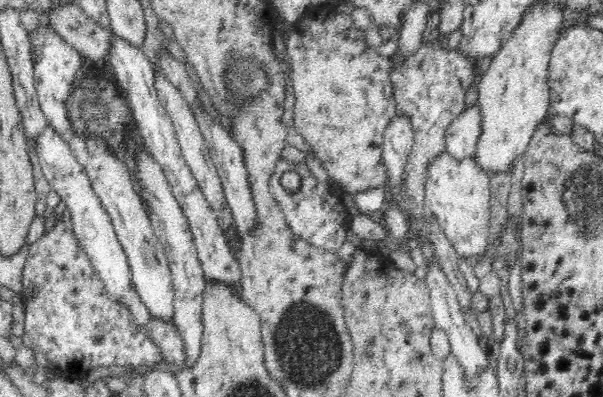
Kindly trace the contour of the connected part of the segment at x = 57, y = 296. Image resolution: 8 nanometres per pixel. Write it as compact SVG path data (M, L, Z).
M66 208L63 212L63 217L54 224L52 230L43 234L29 248L29 254L26 257L22 272L22 292L20 293L22 295L22 302L25 304L25 332L32 338L35 348L46 354L48 361L54 363L54 369L56 369L57 374L73 380L84 380L90 370L102 366L134 366L134 368L138 368L138 366L158 365L163 360L160 349L151 341L145 330L133 321L130 309L123 302L112 300L111 296L106 292L104 283L95 273L95 268L91 265L91 260L86 256L85 250L75 237L71 223L71 214L72 212Z

